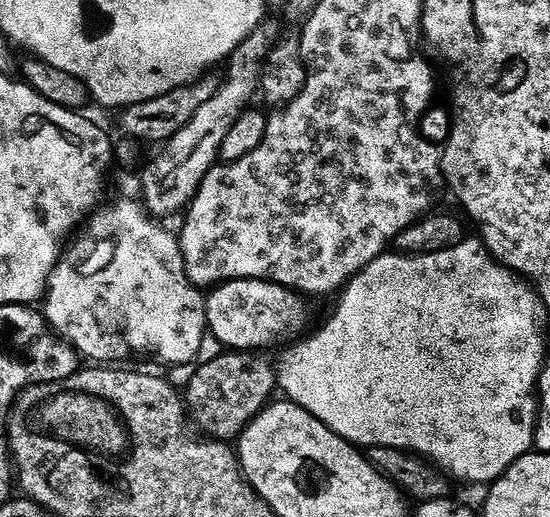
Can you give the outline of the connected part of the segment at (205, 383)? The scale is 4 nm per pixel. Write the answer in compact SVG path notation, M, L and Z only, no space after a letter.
M223 350L219 356L204 364L199 364L194 369L185 387L185 407L190 423L204 437L224 442L234 441L239 431L263 409L264 404L272 399L277 388L277 372L272 361L270 364L263 356L266 355L256 354L251 350Z

